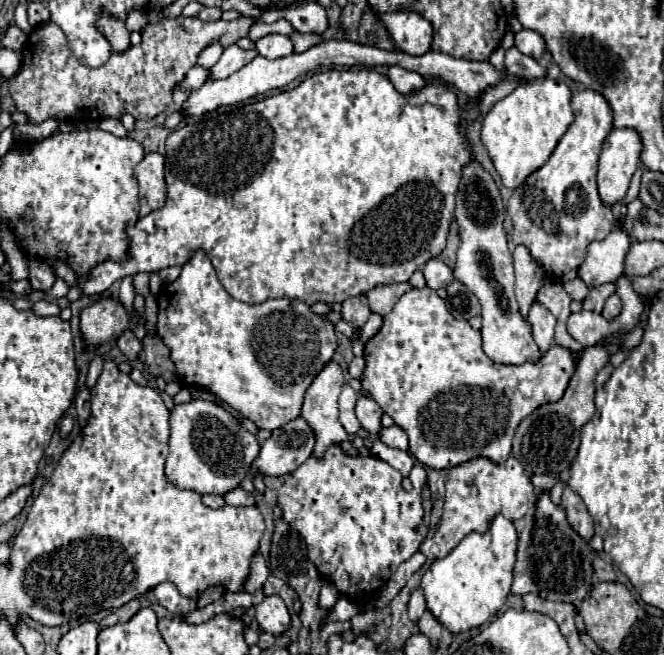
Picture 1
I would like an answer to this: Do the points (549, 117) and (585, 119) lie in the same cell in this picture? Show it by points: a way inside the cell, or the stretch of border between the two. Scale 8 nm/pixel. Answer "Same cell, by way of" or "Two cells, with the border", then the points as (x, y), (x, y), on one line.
Two cells, with the border (516, 190), (534, 171), (537, 171), (546, 163), (562, 135), (566, 133), (568, 127), (572, 124), (575, 117), (571, 106), (572, 90)

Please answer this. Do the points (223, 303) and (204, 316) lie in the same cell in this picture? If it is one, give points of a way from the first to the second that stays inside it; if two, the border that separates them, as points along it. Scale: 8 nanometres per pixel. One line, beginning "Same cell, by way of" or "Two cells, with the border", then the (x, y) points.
Same cell, by way of (217, 322)

